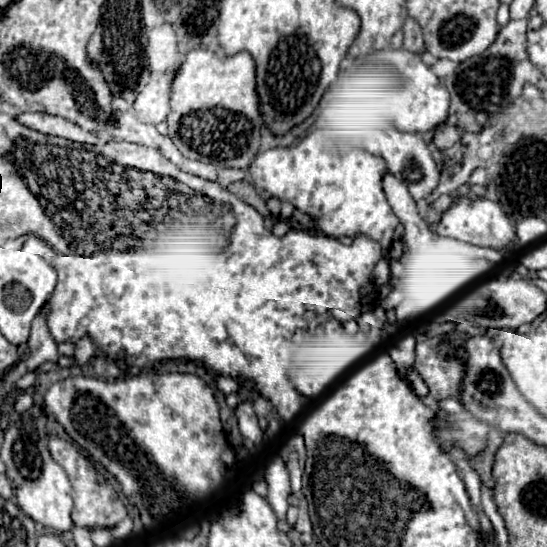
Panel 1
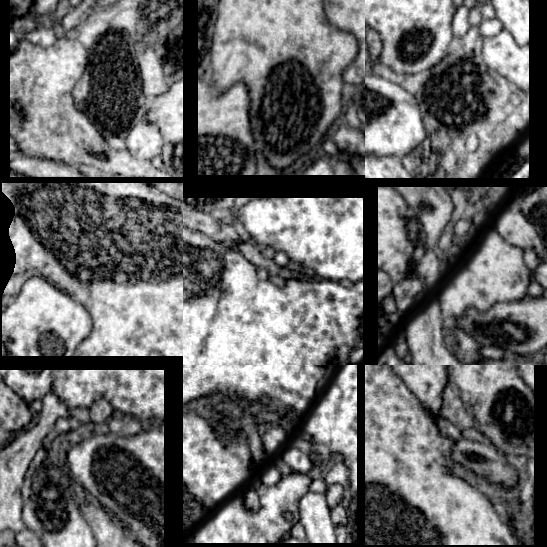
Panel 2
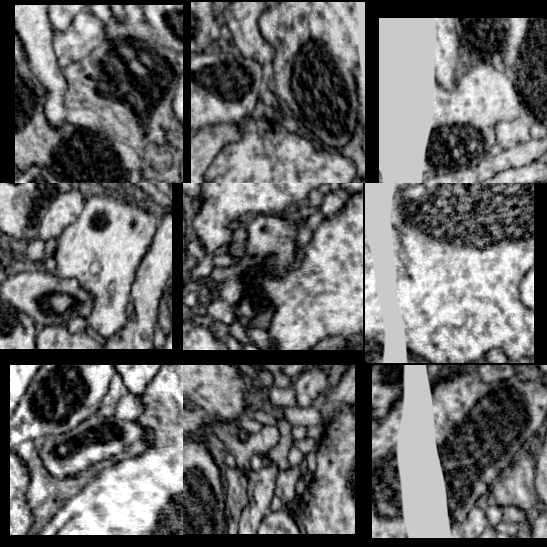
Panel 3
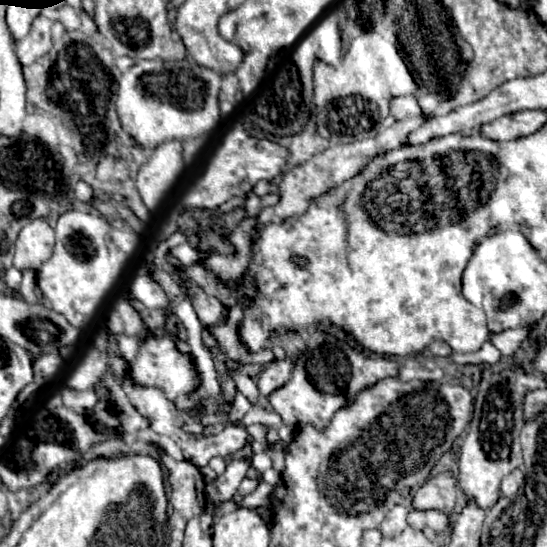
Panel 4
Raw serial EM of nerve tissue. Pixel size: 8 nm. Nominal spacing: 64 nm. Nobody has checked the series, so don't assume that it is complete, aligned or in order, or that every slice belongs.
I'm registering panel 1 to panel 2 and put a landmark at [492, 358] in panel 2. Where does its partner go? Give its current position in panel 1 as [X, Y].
[447, 325]

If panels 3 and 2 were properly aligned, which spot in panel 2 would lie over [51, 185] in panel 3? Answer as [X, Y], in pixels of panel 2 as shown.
[531, 210]

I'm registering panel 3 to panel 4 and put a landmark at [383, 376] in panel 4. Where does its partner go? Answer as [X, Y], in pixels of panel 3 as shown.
[465, 378]

